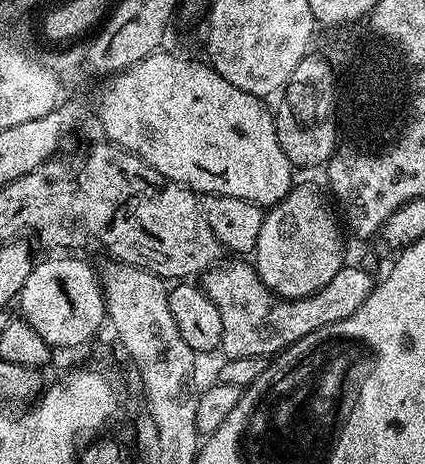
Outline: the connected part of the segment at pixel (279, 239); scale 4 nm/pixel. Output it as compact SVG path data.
M294 184L281 202L266 210L257 235L253 266L262 283L282 299L300 299L319 291L345 265L343 231L338 226L317 184Z

